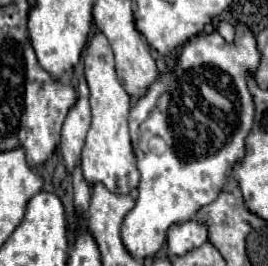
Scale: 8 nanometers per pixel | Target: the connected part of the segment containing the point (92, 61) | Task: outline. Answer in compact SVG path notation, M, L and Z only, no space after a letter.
M96 32L88 42L84 64L86 64L86 80L90 86L90 106L92 106L92 124L82 150L82 170L86 182L90 186L102 182L110 192L128 194L132 192L132 188L138 186L138 178L140 178L140 172L136 168L136 156L132 152L130 134L128 134L130 96L116 78L112 48L102 32Z

